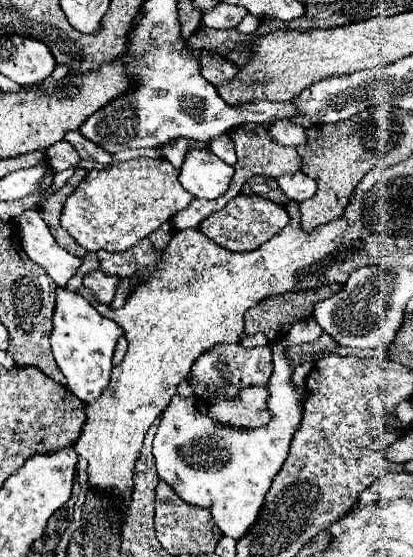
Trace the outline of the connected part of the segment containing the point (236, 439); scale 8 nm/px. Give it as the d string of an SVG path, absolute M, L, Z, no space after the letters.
M281 340L269 346L273 352L273 374L267 384L271 420L266 426L255 430L219 428L219 424L207 416L207 402L203 398L181 398L175 394L161 416L153 440L159 478L169 482L185 502L209 508L215 524L231 538L241 538L257 520L263 498L287 458L293 434L303 416L305 392L291 380L293 366L287 348Z

